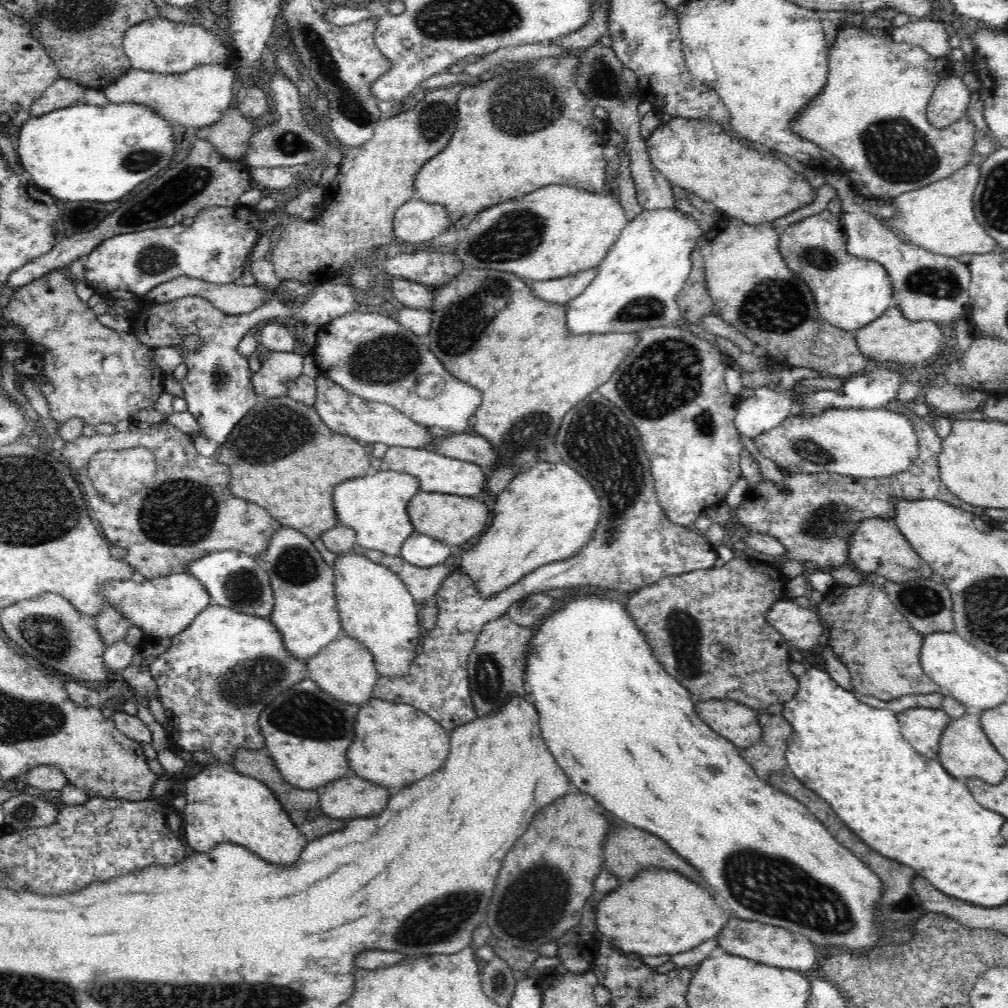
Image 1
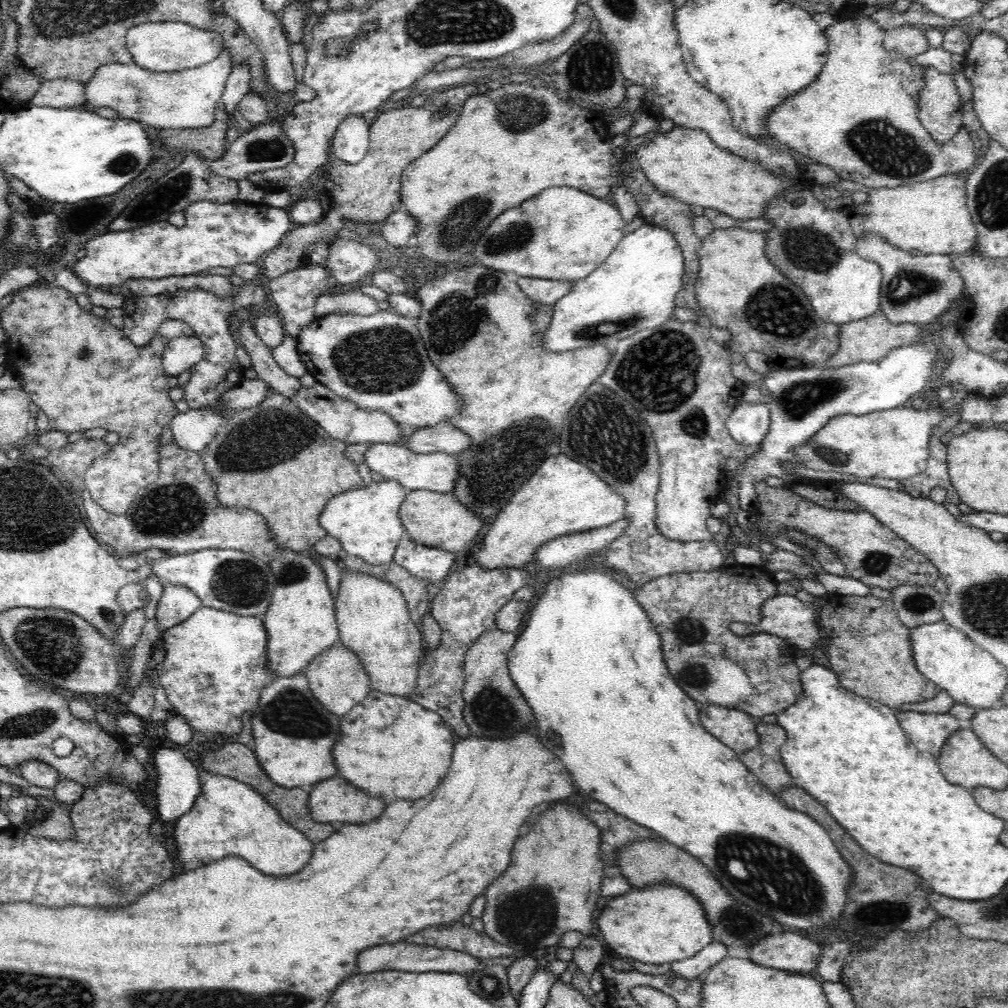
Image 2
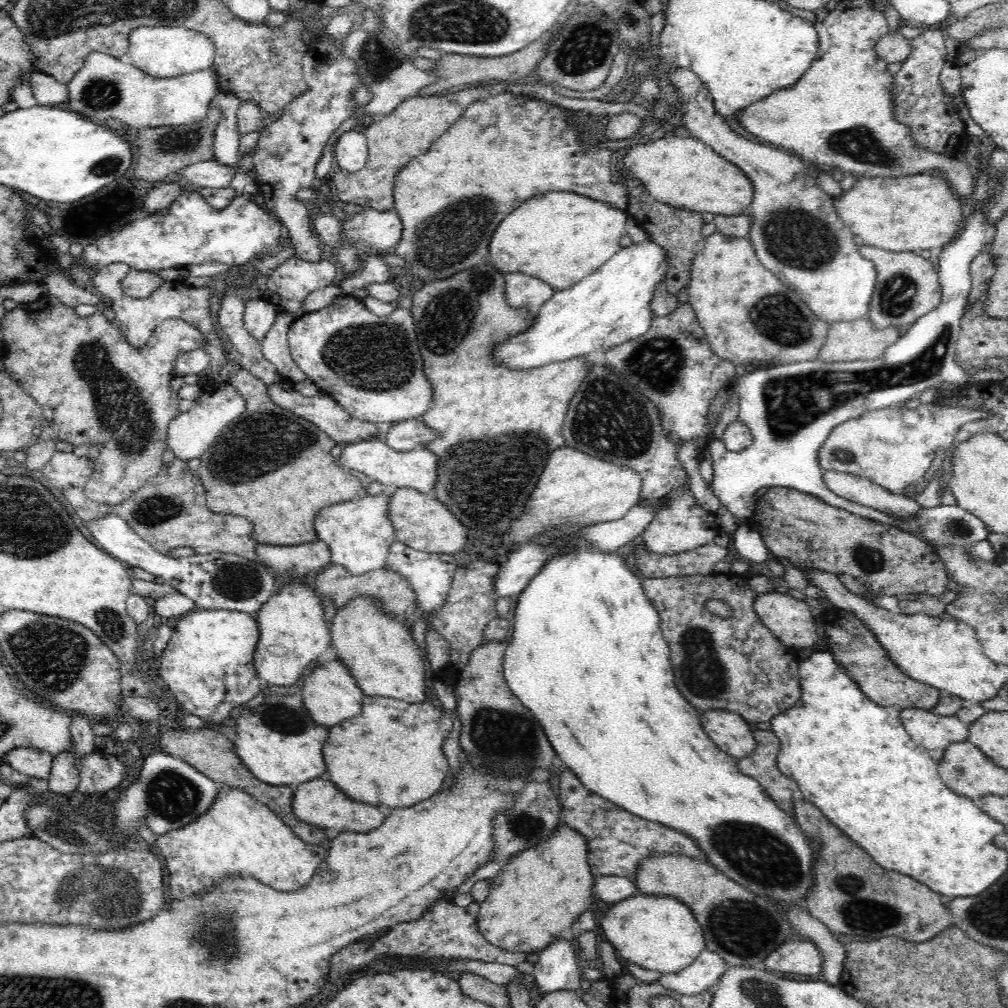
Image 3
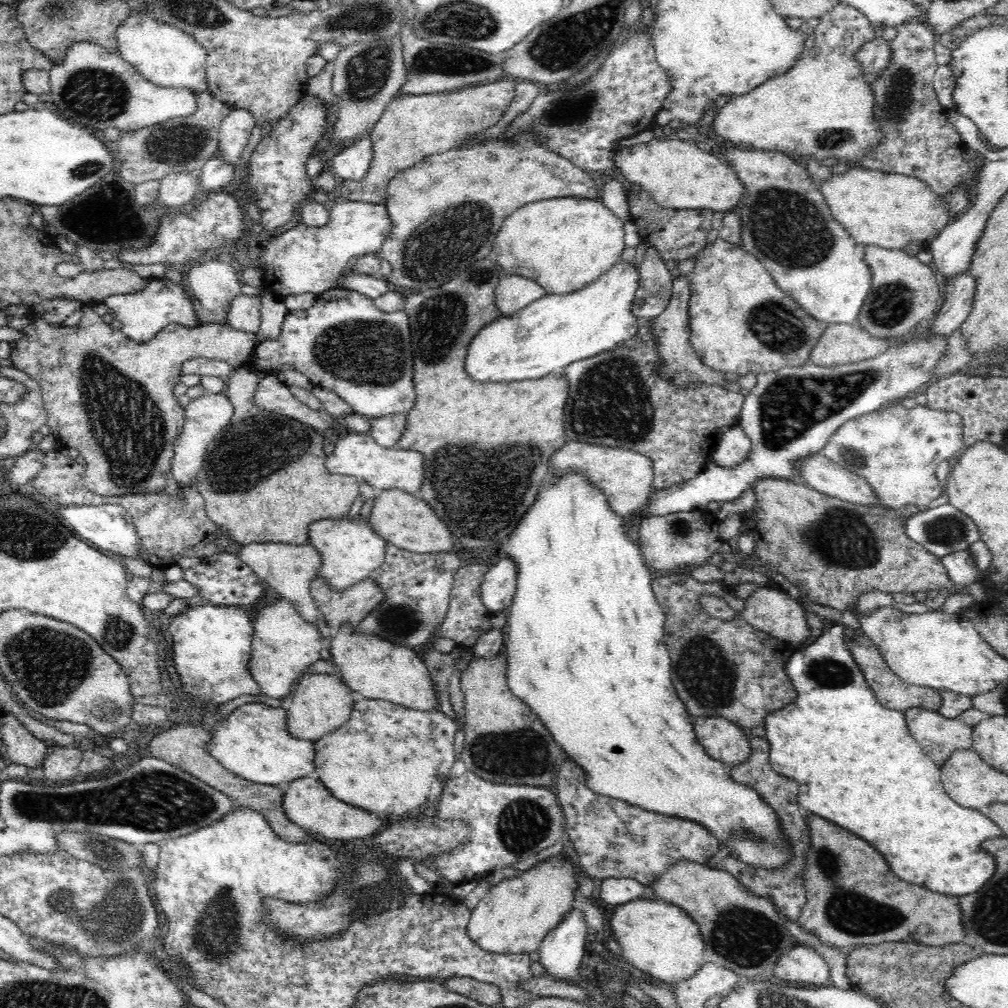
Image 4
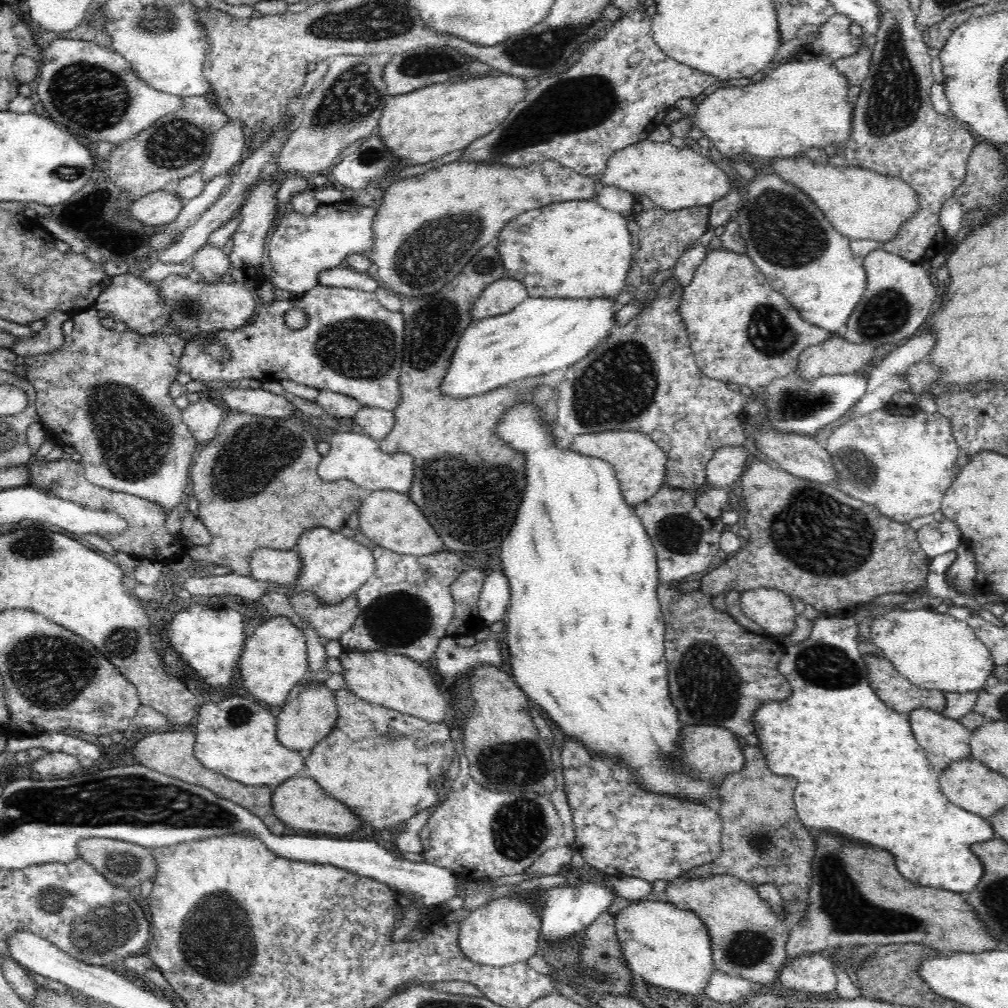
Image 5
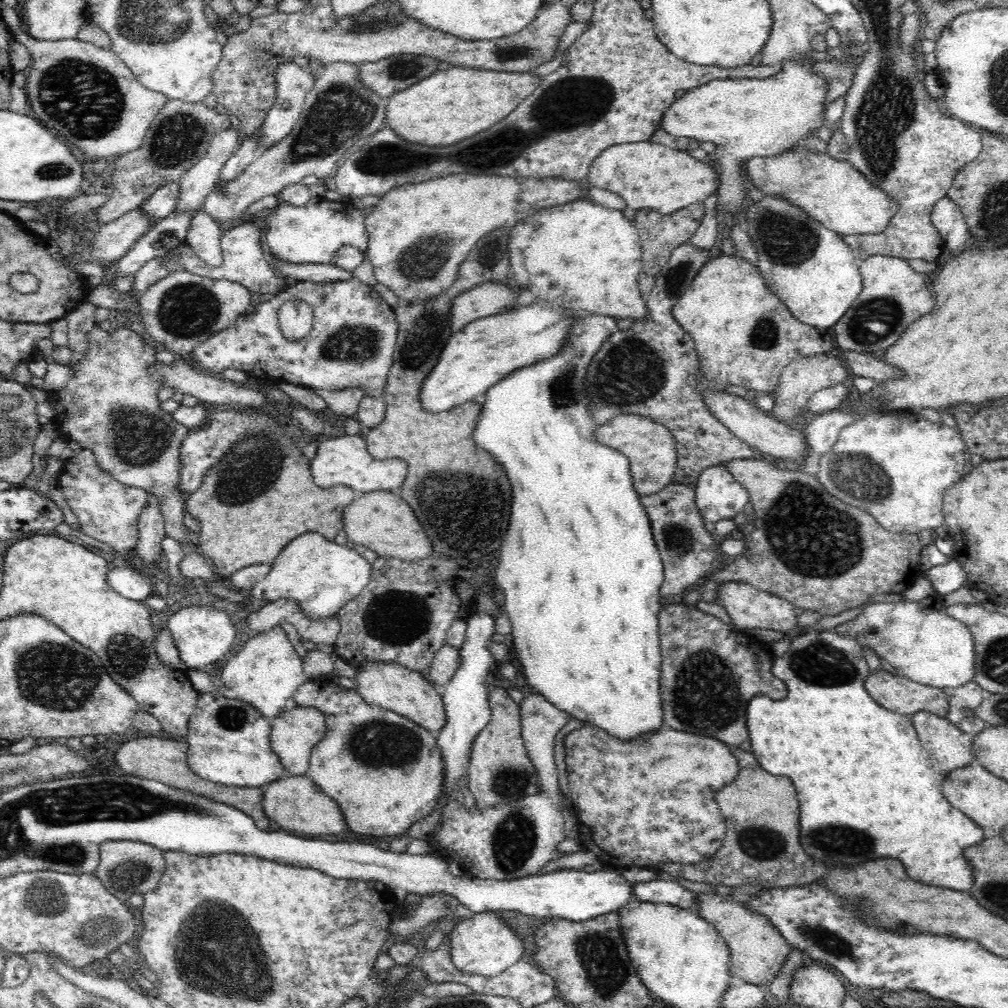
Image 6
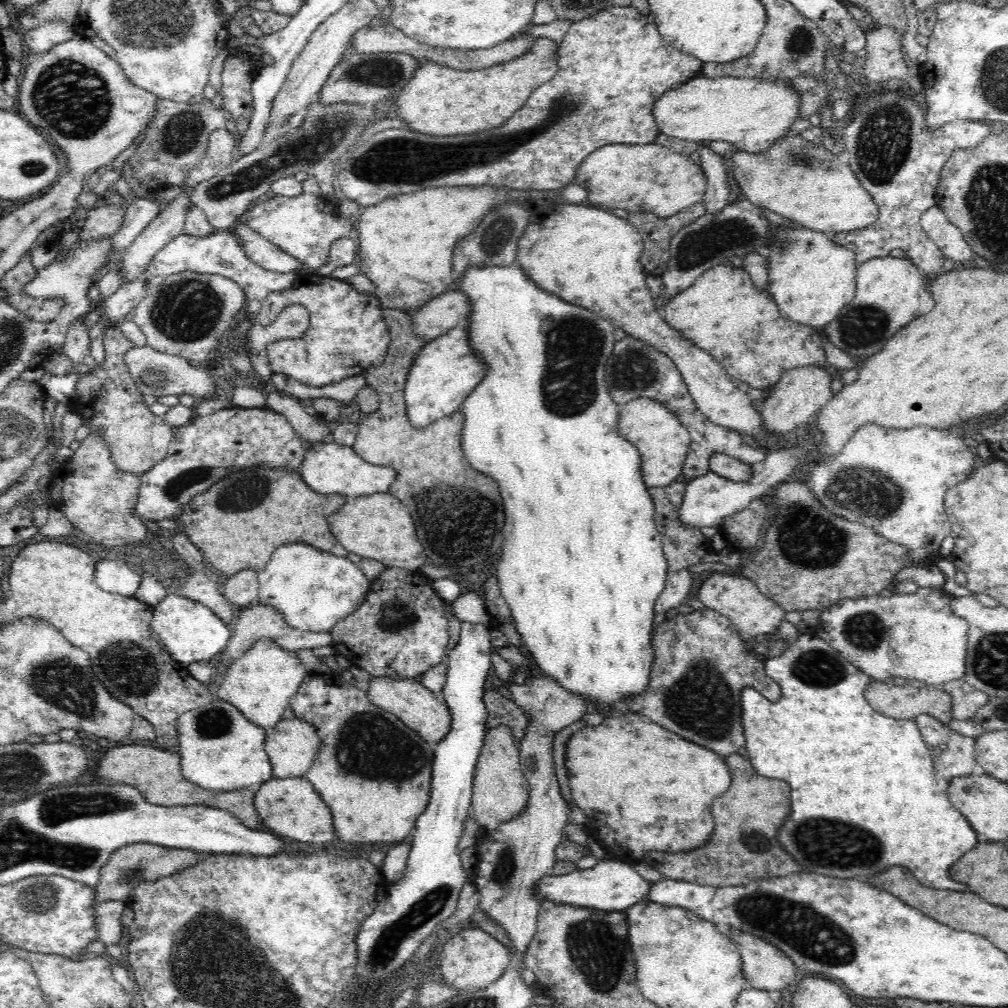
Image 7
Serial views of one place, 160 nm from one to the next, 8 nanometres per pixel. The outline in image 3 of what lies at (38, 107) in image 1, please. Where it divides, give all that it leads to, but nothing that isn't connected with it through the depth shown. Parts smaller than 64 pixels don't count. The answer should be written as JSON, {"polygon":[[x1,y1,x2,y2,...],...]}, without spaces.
{"polygon":[[35,69,30,77,30,87,38,106,61,106,68,102,68,86,48,74]]}

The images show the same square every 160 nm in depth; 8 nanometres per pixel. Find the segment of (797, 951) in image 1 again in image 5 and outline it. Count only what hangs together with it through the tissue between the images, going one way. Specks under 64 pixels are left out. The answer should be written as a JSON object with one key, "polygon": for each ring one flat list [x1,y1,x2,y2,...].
{"polygon":[[819,953,791,959,784,964,778,975,780,984,788,990,808,992,816,997,835,995,835,964]]}

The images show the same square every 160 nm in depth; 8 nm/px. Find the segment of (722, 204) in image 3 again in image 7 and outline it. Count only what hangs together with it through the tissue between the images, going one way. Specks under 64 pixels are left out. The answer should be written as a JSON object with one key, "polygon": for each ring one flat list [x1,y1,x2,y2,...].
{"polygon":[[607,145,589,154,578,167,573,183,588,191,590,204,638,210,658,217,672,217,679,211,703,200,707,180,700,165,688,156,680,156,666,146]]}

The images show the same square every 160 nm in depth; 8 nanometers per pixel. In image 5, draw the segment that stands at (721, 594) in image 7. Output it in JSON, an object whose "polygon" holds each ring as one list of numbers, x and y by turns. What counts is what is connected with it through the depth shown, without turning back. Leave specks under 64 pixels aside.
{"polygon":[[746,590,740,593,739,601,742,614,760,625,767,636,787,635,796,629,792,599,778,590]]}

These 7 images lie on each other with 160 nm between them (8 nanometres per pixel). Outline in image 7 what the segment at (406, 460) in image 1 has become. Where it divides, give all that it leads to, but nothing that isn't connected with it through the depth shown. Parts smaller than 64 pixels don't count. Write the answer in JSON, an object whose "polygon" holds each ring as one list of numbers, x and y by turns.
{"polygon":[[328,439,314,443,307,449,299,468,302,480,318,494,344,494,348,498,387,492,397,472,391,466,374,466,362,460,352,446,344,446]]}

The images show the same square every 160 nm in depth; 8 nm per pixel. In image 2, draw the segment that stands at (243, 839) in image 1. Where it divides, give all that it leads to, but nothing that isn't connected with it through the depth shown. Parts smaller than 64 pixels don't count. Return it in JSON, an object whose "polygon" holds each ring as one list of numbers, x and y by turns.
{"polygon":[[213,774,200,785,202,790,192,810,174,826,174,846,182,872,214,864,226,856,239,856,266,876,290,876,310,862,314,843,284,821,257,790,221,774]]}

